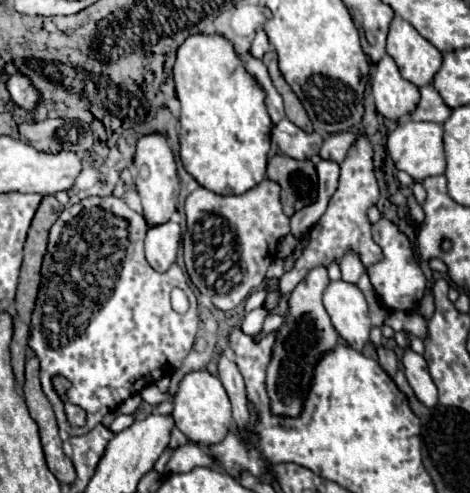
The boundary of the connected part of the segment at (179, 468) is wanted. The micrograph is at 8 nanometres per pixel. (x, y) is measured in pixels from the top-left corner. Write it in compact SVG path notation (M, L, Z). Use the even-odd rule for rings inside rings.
M184 444L172 452L172 458L166 464L166 472L168 474L190 472L192 468L198 468L198 466L218 468L214 456L206 448L200 448L196 444Z

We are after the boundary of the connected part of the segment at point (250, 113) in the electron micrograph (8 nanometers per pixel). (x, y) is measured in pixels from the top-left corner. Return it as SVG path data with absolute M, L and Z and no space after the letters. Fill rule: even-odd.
M192 34L190 38L186 38L186 42L178 48L178 56L176 56L176 64L174 64L174 84L176 84L176 96L182 104L182 114L180 114L180 158L184 162L184 168L188 170L188 174L192 174L200 186L216 192L216 194L244 194L250 188L254 188L256 184L260 184L266 178L266 162L268 162L268 152L270 152L270 130L272 130L272 122L266 110L266 94L262 90L262 86L258 82L254 82L254 76L248 74L248 70L244 68L244 62L240 60L240 56L236 54L232 42L222 36L222 34Z

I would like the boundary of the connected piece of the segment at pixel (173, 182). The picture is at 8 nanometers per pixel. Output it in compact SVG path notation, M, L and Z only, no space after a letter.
M150 134L150 136L140 138L136 148L138 148L138 154L134 158L134 166L138 170L136 190L142 198L142 210L144 210L142 214L148 226L160 226L162 222L168 222L172 214L176 212L176 198L180 192L180 184L176 178L176 162L174 162L166 136L162 134Z

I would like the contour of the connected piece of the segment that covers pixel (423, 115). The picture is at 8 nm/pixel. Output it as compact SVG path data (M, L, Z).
M428 84L428 86L420 88L420 92L422 92L420 104L412 112L410 118L412 120L428 120L428 122L444 122L450 116L452 108L446 106L446 102L438 94L438 90L432 84Z

